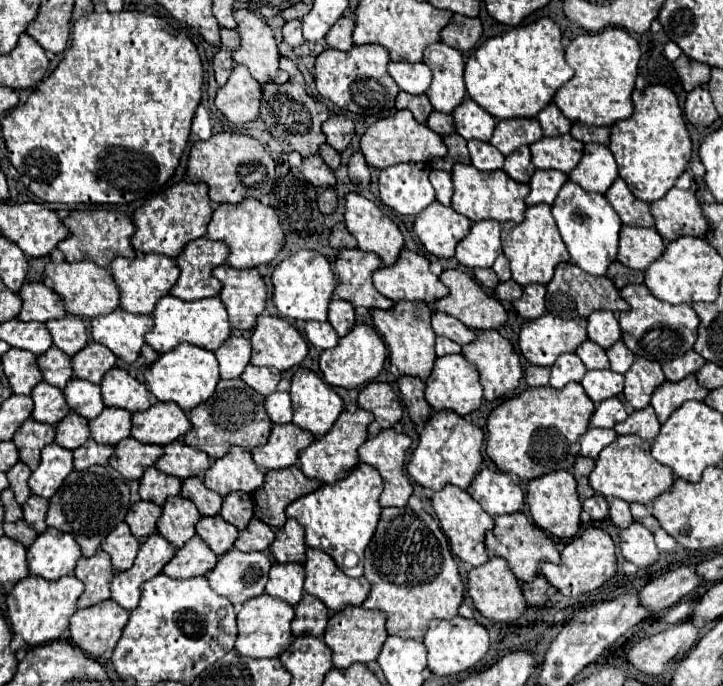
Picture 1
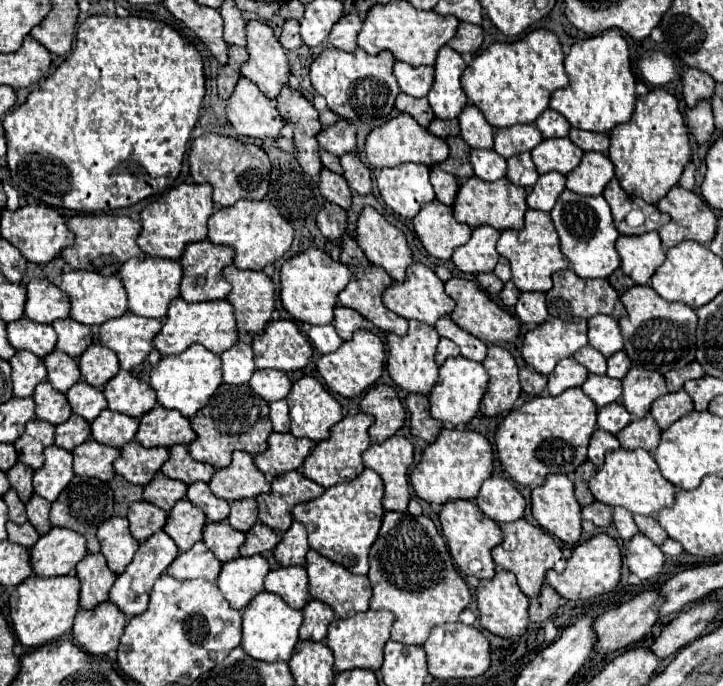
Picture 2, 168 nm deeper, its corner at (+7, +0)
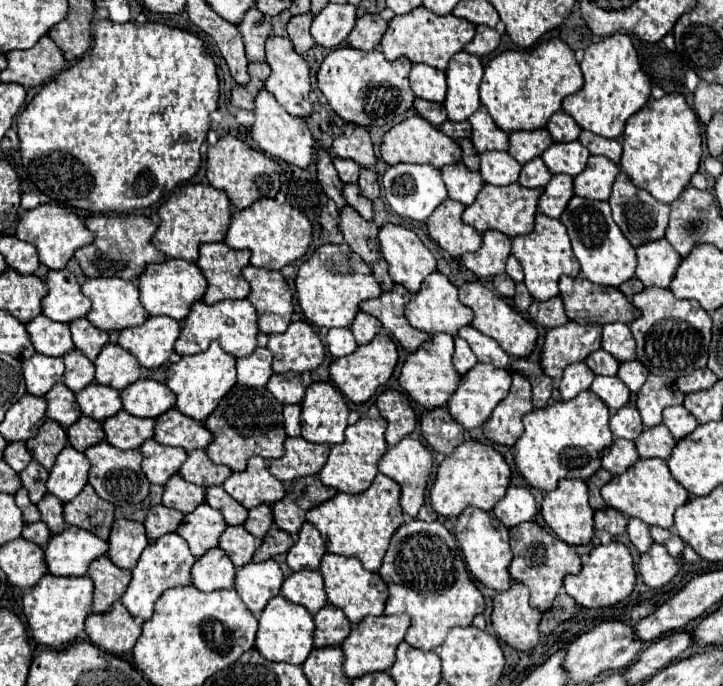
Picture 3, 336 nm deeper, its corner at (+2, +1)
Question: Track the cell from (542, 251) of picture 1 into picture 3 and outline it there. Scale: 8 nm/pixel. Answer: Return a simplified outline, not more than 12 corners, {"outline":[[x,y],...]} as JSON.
{"outline":[[535,215],[513,237],[523,283],[537,301],[559,295],[561,275],[579,275],[559,219]]}

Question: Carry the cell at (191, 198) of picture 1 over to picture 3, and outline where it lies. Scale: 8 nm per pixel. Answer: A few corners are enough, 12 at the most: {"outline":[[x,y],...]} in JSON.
{"outline":[[186,183],[159,207],[151,243],[195,261],[223,241],[233,207],[225,191]]}

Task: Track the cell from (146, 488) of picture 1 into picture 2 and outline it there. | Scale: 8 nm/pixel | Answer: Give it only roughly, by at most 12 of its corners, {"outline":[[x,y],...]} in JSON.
{"outline":[[162,472],[144,486],[144,500],[170,512],[186,498],[184,482]]}

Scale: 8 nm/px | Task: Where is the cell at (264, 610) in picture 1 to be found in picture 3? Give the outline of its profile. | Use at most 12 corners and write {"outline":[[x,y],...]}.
{"outline":[[269,599],[255,647],[269,661],[301,665],[313,649],[303,605]]}

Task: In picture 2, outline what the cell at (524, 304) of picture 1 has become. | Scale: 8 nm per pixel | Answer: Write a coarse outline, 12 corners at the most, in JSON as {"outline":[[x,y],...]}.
{"outline":[[522,292],[514,310],[524,324],[548,320],[546,298]]}

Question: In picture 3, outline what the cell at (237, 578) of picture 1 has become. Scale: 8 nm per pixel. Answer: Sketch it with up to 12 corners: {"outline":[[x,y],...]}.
{"outline":[[273,559],[235,573],[235,591],[257,617],[285,577]]}

